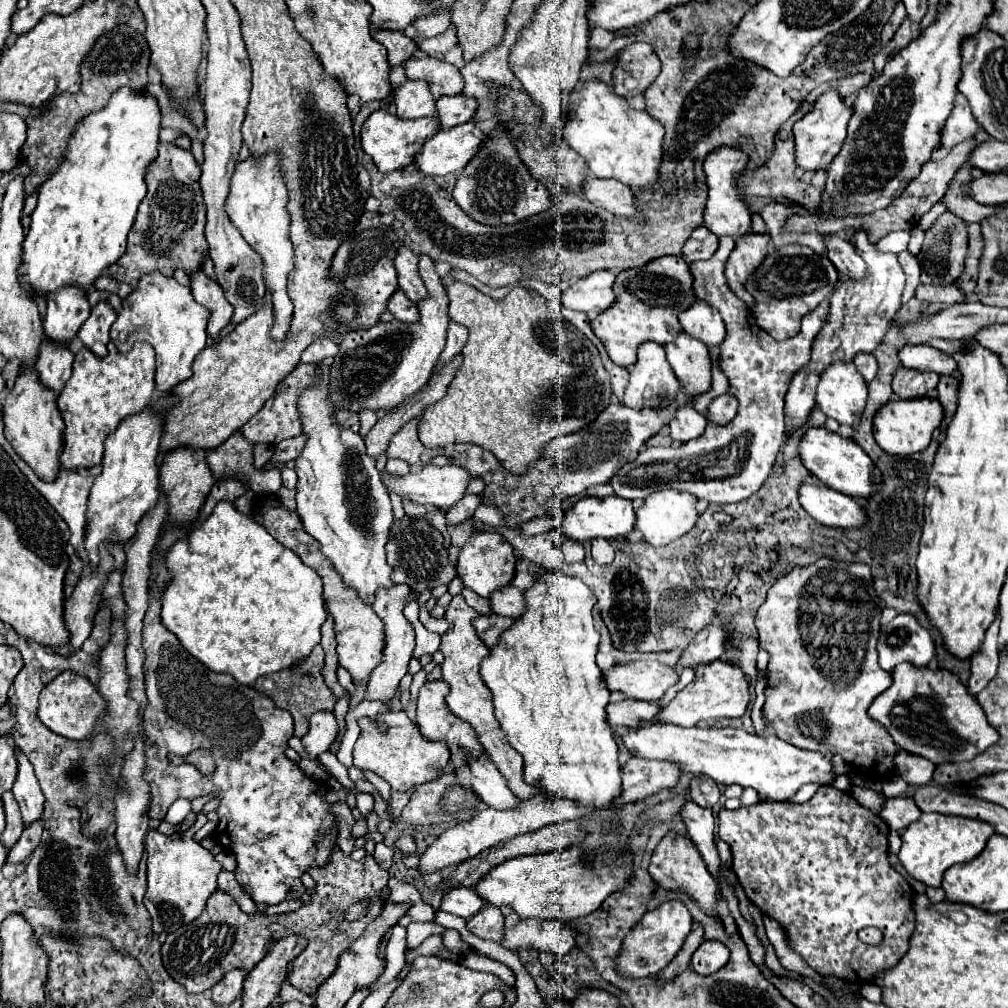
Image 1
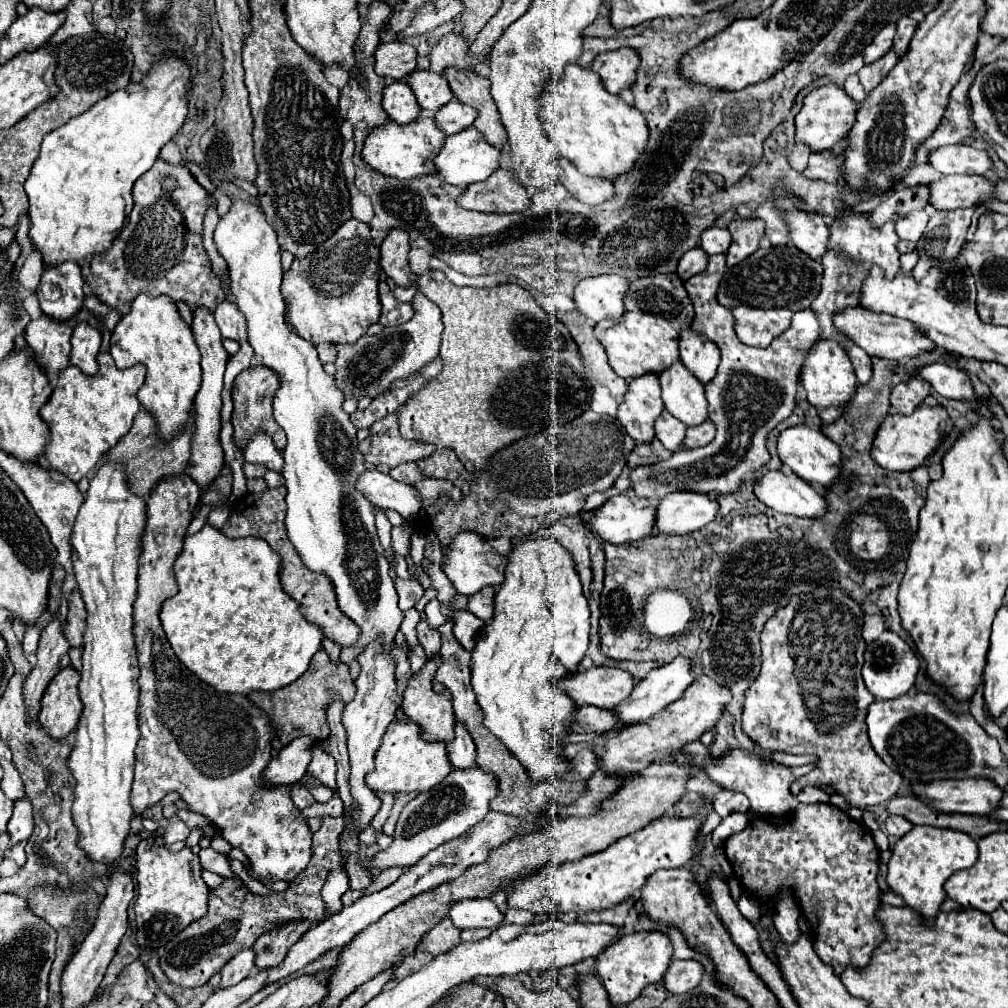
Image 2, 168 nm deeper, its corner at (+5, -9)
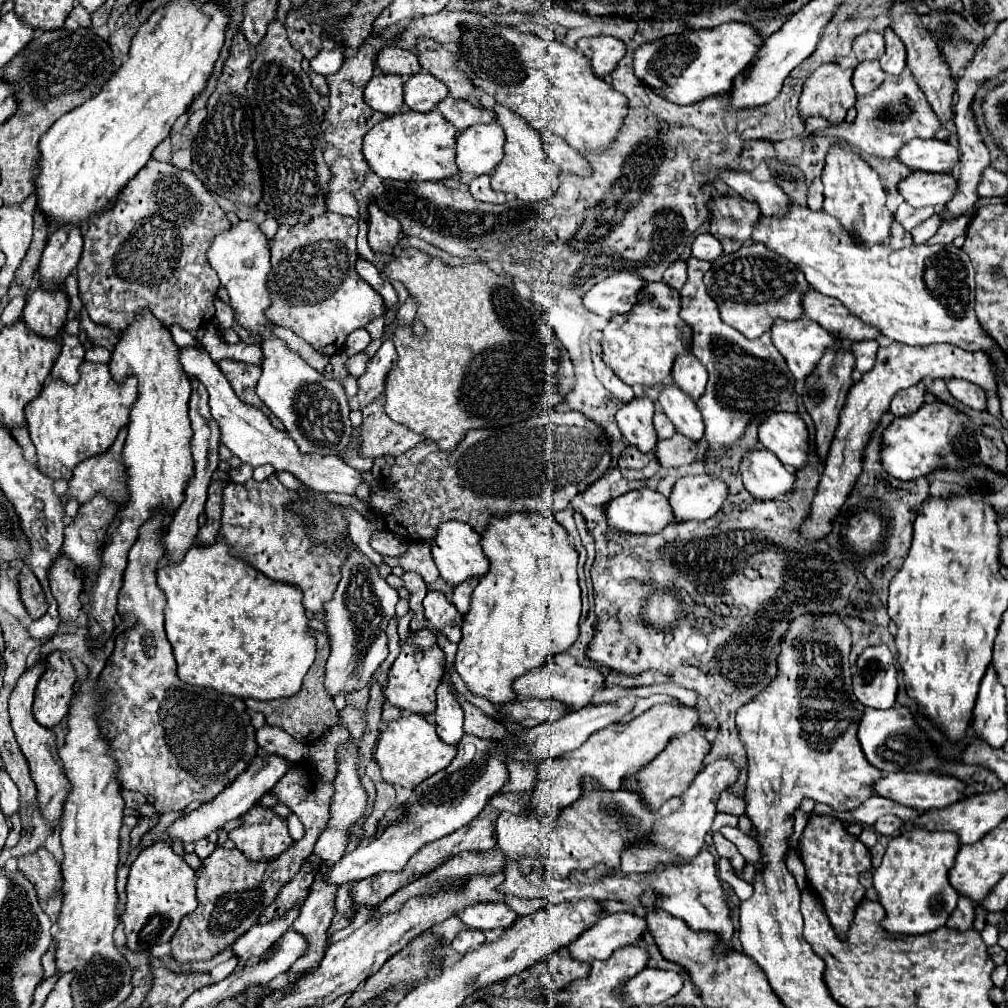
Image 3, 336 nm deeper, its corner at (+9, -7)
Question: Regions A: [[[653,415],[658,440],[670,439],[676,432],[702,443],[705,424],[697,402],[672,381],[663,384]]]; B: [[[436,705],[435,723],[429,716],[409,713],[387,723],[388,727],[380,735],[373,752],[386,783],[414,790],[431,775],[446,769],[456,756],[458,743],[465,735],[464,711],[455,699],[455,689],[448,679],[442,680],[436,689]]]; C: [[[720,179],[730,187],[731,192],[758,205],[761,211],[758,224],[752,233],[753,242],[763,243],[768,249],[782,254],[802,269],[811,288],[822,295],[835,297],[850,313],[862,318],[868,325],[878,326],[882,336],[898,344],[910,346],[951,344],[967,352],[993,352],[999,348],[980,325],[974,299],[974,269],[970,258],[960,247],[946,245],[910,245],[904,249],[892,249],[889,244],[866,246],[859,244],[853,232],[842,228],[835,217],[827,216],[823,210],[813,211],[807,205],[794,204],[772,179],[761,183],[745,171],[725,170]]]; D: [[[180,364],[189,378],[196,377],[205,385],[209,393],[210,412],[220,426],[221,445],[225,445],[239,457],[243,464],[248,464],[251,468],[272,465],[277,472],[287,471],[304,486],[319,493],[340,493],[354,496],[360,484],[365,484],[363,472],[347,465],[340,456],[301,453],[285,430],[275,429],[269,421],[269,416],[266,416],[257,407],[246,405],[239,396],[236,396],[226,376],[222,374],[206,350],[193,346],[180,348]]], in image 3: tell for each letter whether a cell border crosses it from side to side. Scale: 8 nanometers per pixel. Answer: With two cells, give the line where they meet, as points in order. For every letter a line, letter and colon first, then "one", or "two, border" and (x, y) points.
A: two, border (657, 406), (667, 418), (677, 431)
B: two, border (435, 723), (434, 727), (437, 736), (444, 743), (456, 746)
C: two, border (793, 203), (785, 215), (779, 217), (761, 216)
D: one

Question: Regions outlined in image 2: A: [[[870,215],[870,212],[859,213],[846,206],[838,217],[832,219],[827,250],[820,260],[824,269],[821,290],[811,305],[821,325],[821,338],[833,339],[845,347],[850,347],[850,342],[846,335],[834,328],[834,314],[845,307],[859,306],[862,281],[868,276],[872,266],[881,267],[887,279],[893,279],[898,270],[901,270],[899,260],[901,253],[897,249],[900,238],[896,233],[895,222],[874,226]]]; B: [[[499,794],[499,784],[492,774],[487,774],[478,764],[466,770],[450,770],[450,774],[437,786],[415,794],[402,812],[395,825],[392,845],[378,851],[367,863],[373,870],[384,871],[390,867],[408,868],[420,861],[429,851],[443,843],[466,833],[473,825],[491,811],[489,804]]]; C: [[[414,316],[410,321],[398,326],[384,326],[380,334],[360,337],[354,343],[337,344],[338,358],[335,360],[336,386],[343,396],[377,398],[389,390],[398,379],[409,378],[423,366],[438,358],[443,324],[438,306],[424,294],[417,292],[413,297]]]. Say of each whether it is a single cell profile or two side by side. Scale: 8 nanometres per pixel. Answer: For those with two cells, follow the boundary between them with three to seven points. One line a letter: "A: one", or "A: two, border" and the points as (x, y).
A: one
B: one
C: one

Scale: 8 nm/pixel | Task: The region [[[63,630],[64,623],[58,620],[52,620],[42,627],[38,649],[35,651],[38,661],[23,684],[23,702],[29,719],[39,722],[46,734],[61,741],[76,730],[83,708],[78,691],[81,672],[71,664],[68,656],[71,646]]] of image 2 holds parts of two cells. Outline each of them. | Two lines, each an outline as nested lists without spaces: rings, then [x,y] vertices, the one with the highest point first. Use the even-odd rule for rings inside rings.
[[[52,620],[41,629],[38,649],[36,649],[36,665],[30,670],[23,684],[23,702],[27,715],[37,720],[41,710],[44,690],[62,668],[71,664],[68,652],[70,643],[64,637],[64,623]]]
[[[70,664],[62,668],[44,690],[36,721],[53,739],[63,741],[76,730],[83,708],[78,691],[80,678],[81,672]]]

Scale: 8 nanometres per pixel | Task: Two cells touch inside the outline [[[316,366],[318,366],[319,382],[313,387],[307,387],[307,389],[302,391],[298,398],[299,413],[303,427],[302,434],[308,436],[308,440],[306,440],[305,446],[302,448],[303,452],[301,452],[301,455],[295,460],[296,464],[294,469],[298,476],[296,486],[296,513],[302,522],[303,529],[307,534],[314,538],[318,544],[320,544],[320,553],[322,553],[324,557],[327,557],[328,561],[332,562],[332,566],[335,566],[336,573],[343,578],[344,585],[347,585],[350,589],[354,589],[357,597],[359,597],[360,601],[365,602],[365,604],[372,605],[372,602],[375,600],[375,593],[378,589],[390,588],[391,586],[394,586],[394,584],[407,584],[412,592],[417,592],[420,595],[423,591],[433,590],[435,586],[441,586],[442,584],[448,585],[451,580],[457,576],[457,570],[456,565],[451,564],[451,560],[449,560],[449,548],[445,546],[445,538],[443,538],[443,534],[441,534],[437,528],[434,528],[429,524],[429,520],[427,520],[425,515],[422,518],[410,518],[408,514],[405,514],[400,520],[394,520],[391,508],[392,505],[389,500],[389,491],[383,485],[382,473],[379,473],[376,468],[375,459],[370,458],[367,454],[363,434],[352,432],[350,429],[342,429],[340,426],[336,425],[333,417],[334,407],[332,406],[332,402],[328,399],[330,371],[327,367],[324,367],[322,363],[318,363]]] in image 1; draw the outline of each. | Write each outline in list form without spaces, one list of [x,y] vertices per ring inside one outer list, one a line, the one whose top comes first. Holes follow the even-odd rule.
[[[322,363],[316,366],[319,382],[313,387],[307,387],[298,398],[302,434],[307,435],[308,440],[302,448],[303,452],[295,460],[294,470],[298,476],[296,513],[305,532],[320,544],[320,553],[332,562],[336,573],[343,578],[344,585],[354,589],[360,601],[372,605],[378,589],[394,586],[393,569],[386,557],[386,544],[390,538],[391,524],[394,522],[389,491],[383,485],[382,473],[376,468],[375,459],[367,454],[363,434],[342,429],[334,422],[334,407],[328,399],[330,371]]]
[[[405,514],[400,520],[394,520],[390,527],[390,538],[386,544],[386,557],[393,569],[394,584],[407,584],[412,592],[421,595],[435,586],[448,585],[457,576],[456,565],[449,560],[449,548],[445,546],[443,534],[429,524],[425,517],[410,518]]]

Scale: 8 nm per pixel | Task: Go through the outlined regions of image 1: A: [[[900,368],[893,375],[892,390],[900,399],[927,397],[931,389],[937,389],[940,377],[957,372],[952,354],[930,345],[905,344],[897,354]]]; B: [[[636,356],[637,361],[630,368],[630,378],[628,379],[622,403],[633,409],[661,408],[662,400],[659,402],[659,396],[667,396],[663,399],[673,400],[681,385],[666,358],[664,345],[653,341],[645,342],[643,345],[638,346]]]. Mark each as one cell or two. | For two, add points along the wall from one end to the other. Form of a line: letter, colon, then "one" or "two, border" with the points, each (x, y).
A: two, border (901, 366), (935, 372), (941, 375)
B: one

